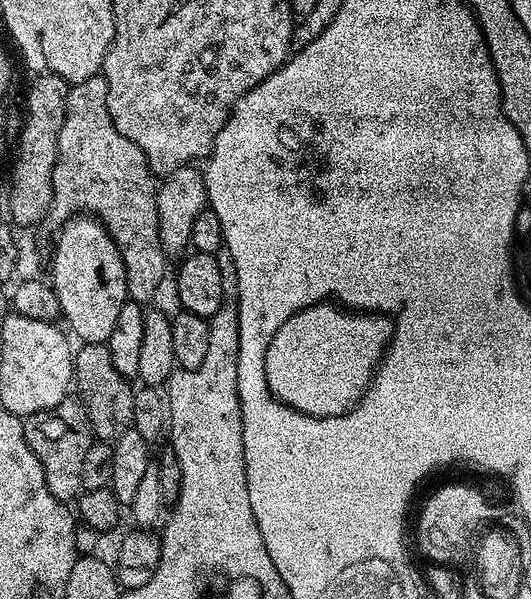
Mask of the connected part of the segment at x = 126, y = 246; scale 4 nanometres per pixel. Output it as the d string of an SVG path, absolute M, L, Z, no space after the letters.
M102 74L85 78L85 82L70 85L65 106L65 122L57 138L57 158L53 166L53 198L49 213L50 223L62 226L68 220L86 213L100 220L113 238L121 258L125 262L127 295L134 303L144 306L159 292L167 276L168 253L163 250L157 226L157 180L145 154L125 134L113 126L113 118L107 109L107 83Z

